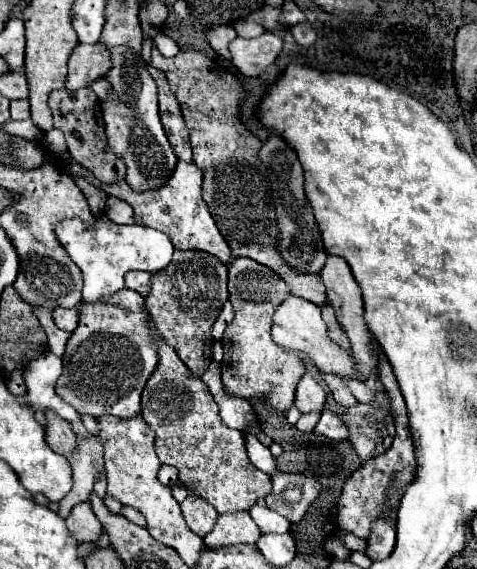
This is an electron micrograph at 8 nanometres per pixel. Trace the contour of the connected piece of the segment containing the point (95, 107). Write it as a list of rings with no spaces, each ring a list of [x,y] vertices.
[[[66,88],[54,90],[50,94],[50,110],[54,114],[54,128],[64,132],[66,142],[68,142],[68,152],[76,162],[88,168],[104,184],[114,184],[114,182],[124,180],[126,164],[108,146],[100,100],[90,88],[80,88],[74,92]]]

